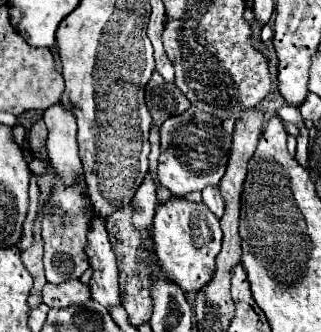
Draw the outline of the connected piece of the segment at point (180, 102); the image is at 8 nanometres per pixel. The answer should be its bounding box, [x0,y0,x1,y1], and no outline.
[145,71,189,125]

